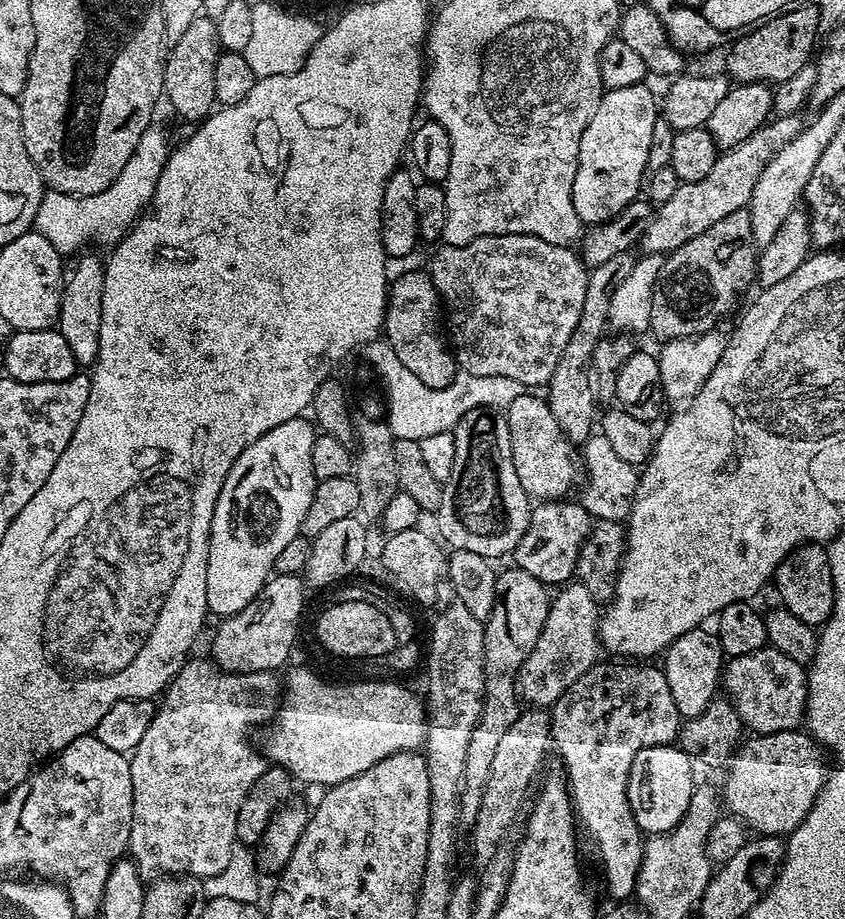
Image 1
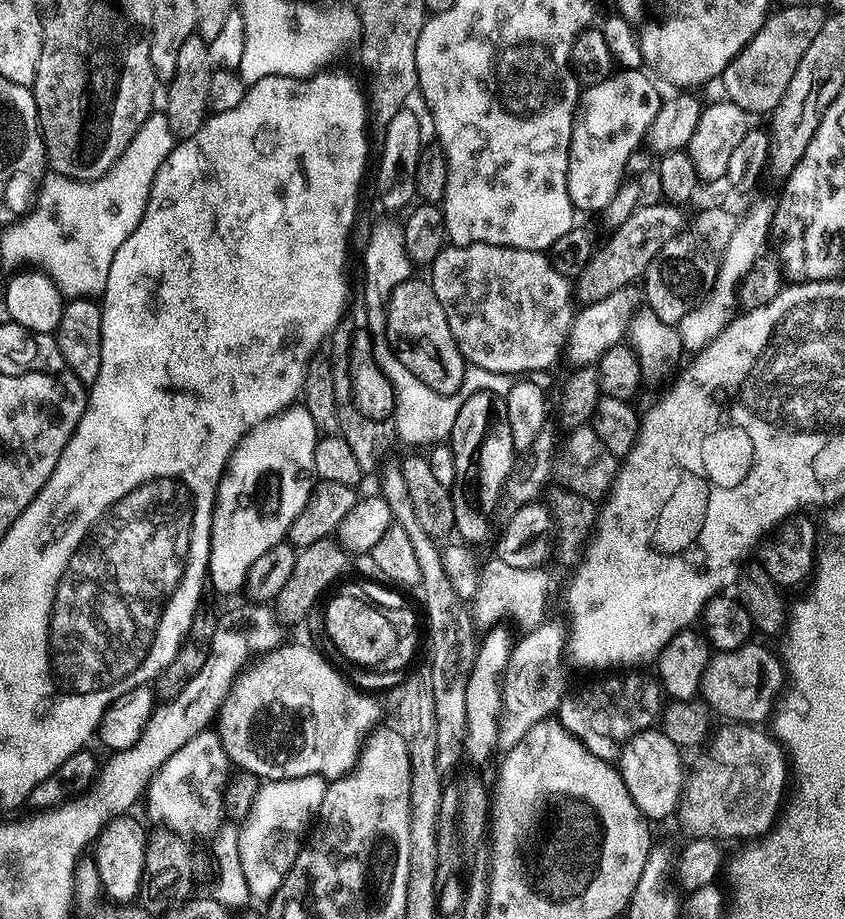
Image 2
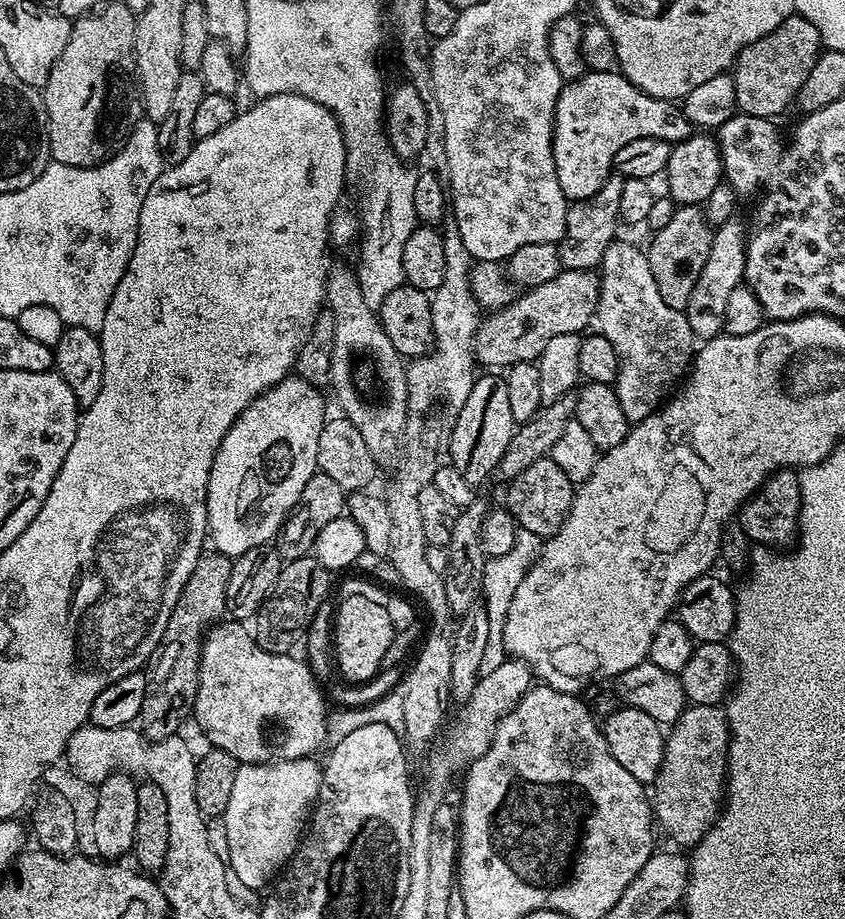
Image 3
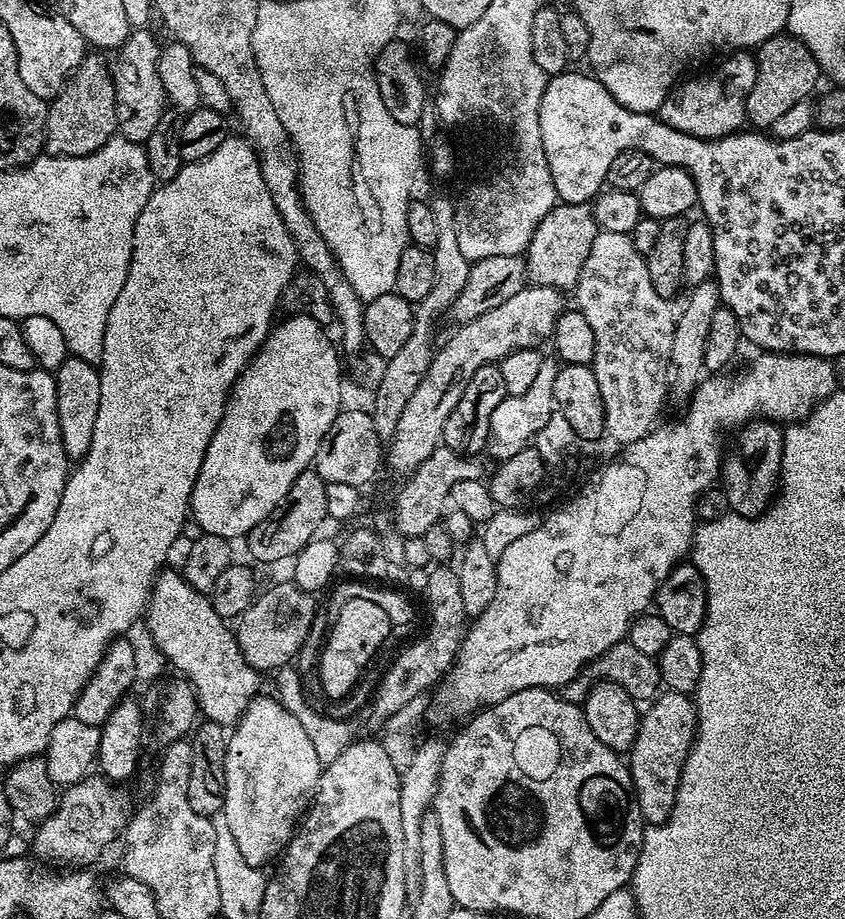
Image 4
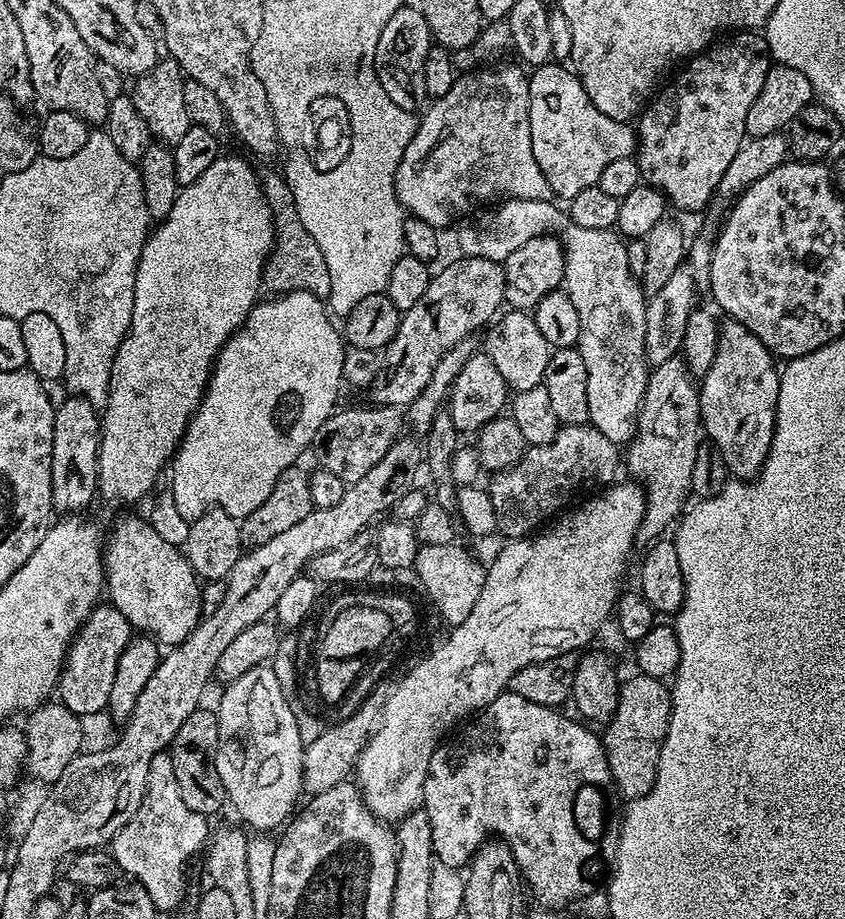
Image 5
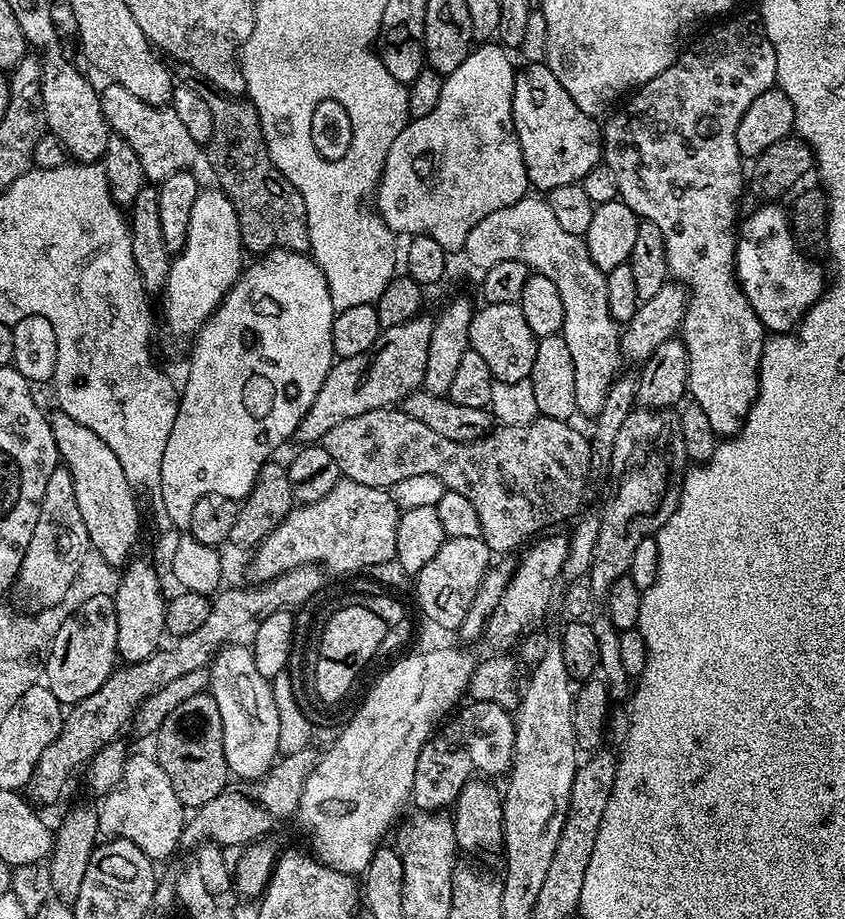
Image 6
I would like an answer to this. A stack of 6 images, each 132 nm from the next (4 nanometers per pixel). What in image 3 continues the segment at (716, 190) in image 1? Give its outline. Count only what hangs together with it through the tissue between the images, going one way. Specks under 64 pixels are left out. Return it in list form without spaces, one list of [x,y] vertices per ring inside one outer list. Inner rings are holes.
[[[578,269],[562,270],[550,282],[521,291],[505,308],[489,311],[481,319],[476,332],[475,363],[485,364],[488,370],[507,370],[514,364],[536,362],[549,341],[562,334],[583,333],[583,328],[593,323],[599,293],[599,275]]]

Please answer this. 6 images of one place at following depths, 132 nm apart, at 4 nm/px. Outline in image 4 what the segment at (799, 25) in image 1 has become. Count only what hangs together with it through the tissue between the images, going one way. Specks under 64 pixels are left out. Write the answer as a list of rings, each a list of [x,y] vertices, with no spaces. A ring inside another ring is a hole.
[[[787,34],[770,38],[755,49],[754,55],[758,78],[754,78],[754,90],[746,98],[746,120],[757,129],[768,130],[790,106],[809,99],[811,92],[817,91],[816,83],[822,80],[822,73],[810,49]]]

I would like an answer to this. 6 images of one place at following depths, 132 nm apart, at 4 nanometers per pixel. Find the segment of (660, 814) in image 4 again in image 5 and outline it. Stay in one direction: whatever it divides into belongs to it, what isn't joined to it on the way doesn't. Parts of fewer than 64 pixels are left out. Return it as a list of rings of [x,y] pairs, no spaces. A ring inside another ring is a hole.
[[[635,674],[620,685],[618,710],[607,721],[602,732],[604,753],[608,756],[610,774],[616,790],[625,801],[646,798],[654,786],[660,751],[672,717],[672,694],[669,685],[658,677]]]

